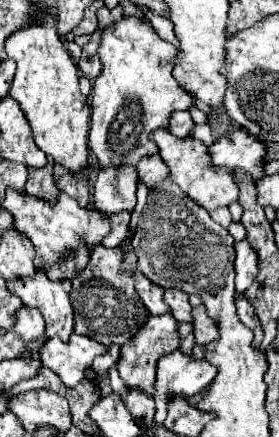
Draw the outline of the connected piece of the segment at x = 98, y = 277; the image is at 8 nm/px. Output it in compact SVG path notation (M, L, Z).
M102 246L94 248L94 252L90 252L88 266L82 272L78 272L78 276L72 280L72 290L70 290L76 334L84 334L104 346L110 344L120 346L132 340L132 336L142 328L142 324L150 316L150 312L134 292L132 274L118 272L120 262L122 262L122 252L118 248L110 250Z

